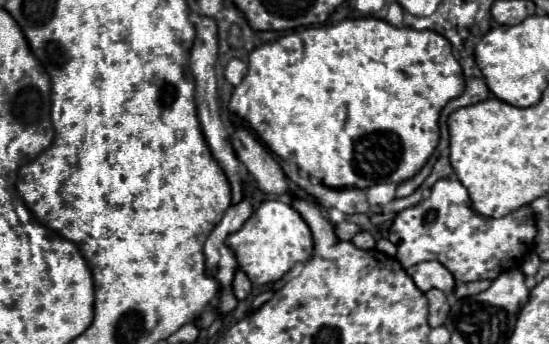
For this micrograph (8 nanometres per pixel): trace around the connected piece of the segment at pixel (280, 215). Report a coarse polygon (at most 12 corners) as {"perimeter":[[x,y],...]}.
{"perimeter":[[262,202],[226,238],[256,286],[278,282],[314,250],[290,204]]}

